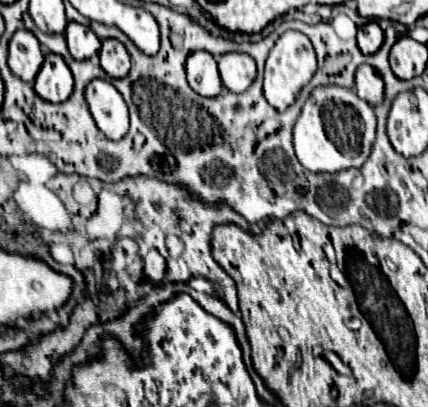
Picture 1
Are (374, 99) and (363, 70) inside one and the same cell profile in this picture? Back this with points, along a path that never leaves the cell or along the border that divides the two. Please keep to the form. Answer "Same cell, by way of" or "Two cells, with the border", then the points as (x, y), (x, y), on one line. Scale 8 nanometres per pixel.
Same cell, by way of (372, 84)

